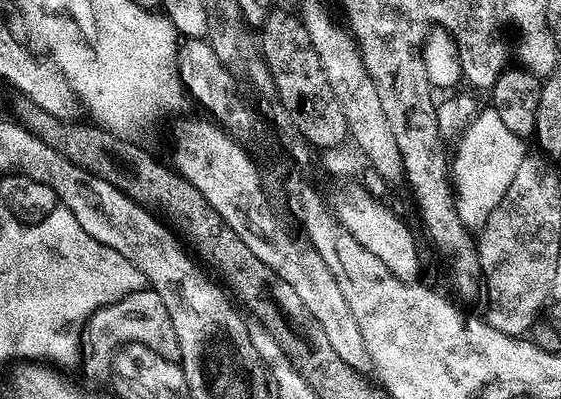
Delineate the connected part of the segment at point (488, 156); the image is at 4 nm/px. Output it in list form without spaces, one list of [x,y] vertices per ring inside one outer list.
[[[493,108],[479,109],[461,134],[462,139],[458,142],[458,182],[456,178],[458,215],[463,226],[481,228],[488,220],[492,208],[496,208],[500,188],[505,187],[508,176],[520,168],[524,157],[524,142],[516,136],[516,132],[508,132],[504,120],[500,120],[500,112]]]

